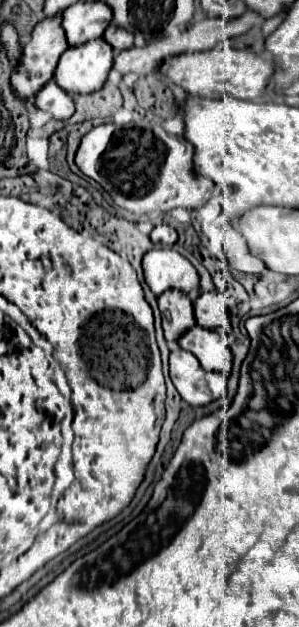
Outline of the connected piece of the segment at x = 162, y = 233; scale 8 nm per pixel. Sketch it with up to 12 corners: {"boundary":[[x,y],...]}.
{"boundary":[[167,224],[155,226],[149,234],[153,244],[173,246],[177,232]]}

